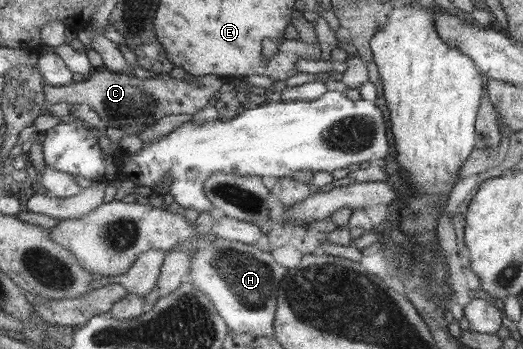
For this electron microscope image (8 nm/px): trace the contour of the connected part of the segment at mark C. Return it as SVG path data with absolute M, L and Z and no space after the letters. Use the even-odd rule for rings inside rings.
M99 69L88 80L74 82L67 86L44 86L46 101L52 104L88 104L106 122L114 123L124 131L124 135L136 134L149 128L162 117L169 115L193 115L213 102L213 95L224 80L218 75L200 75L198 80L184 82L170 78L138 79L131 72L112 72ZM200 85L202 86L199 86Z

